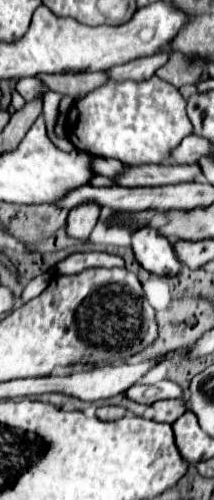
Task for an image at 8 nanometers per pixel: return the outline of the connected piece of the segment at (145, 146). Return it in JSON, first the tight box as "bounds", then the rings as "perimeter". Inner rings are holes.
{"bounds":[67,76,193,166],"perimeter":[[[151,76],[141,82],[107,82],[75,102],[67,114],[69,140],[75,148],[101,158],[117,158],[127,166],[161,164],[171,158],[179,142],[193,132],[185,112],[187,100],[169,82]]]}

